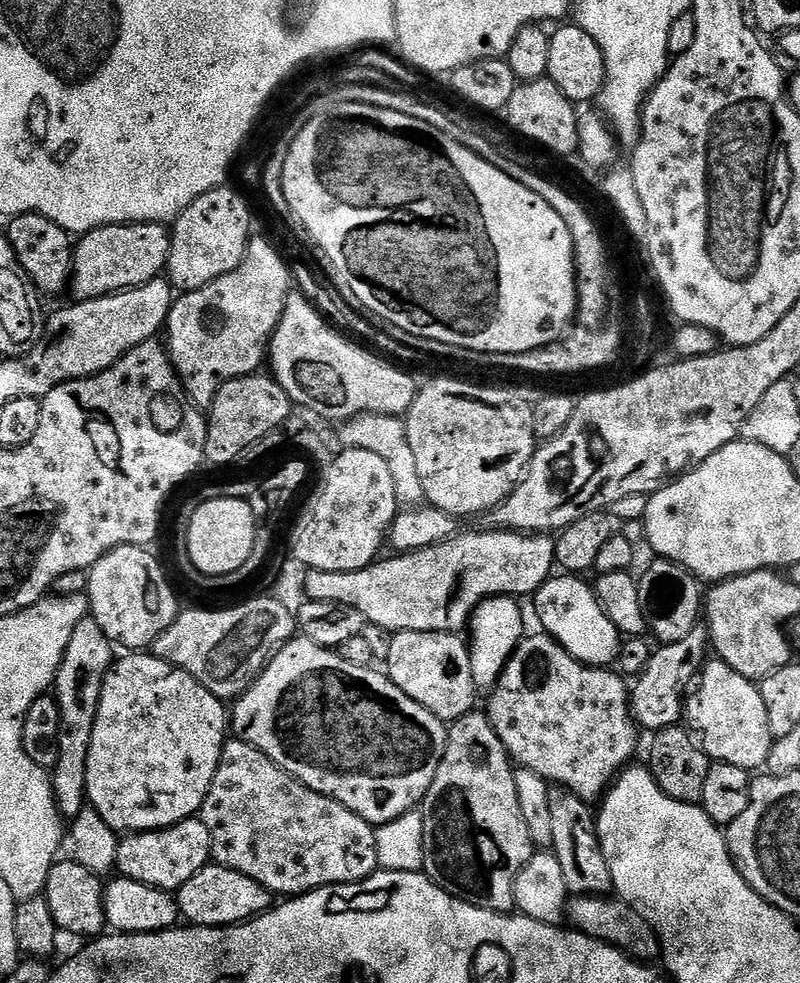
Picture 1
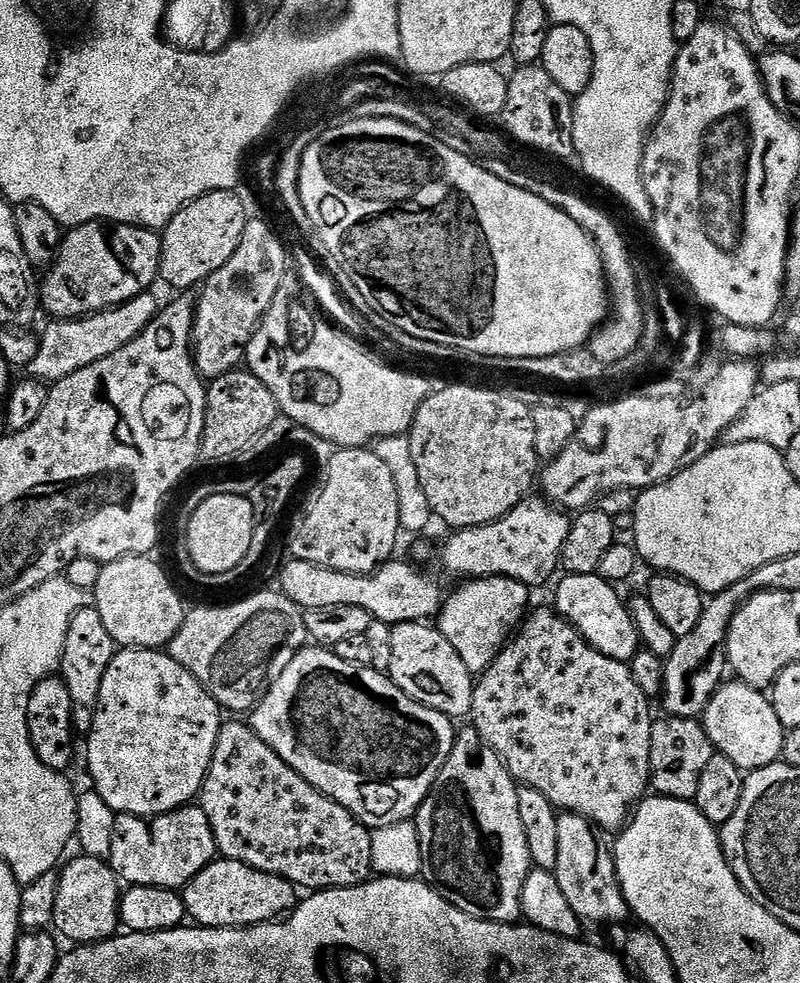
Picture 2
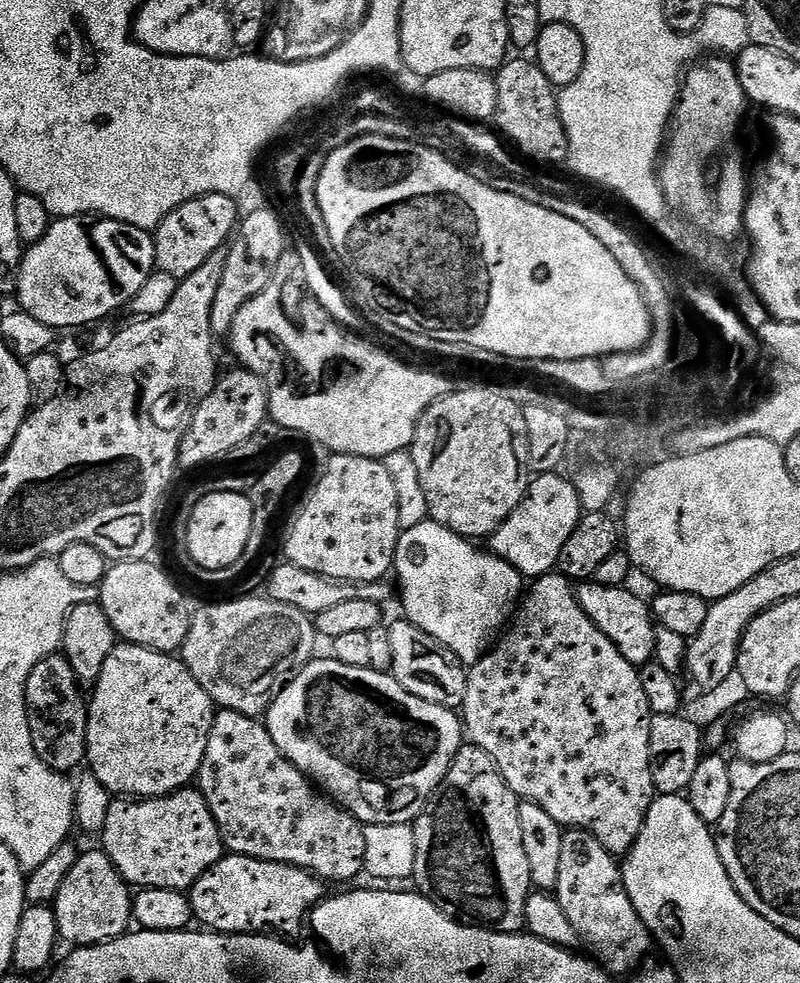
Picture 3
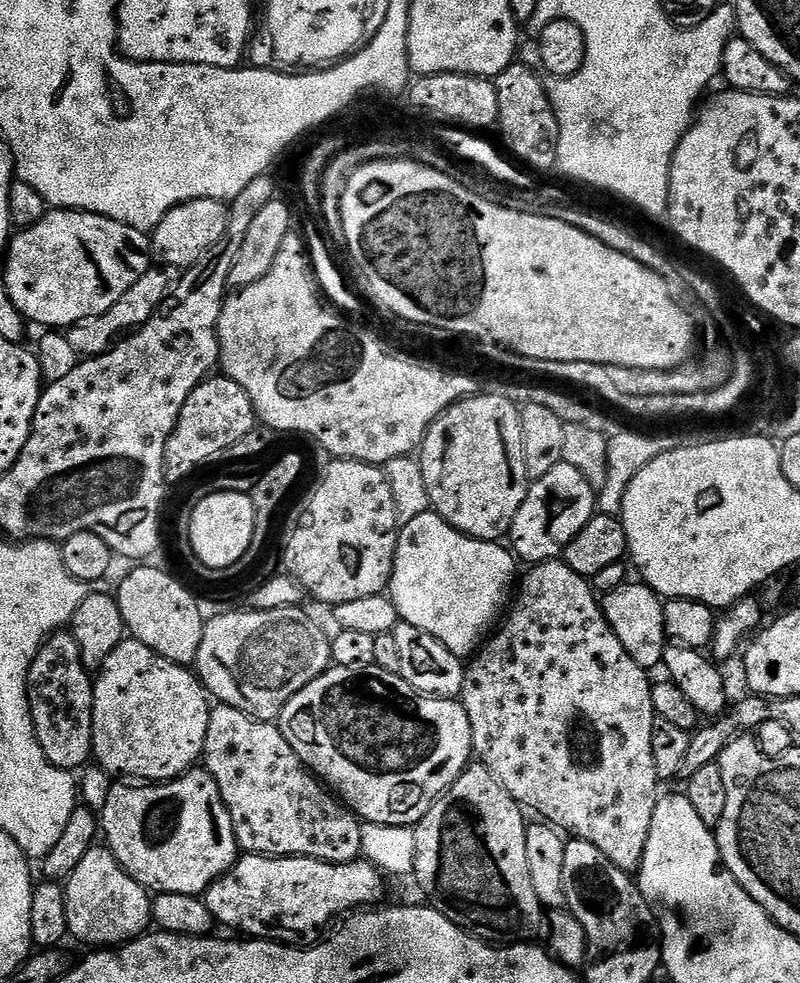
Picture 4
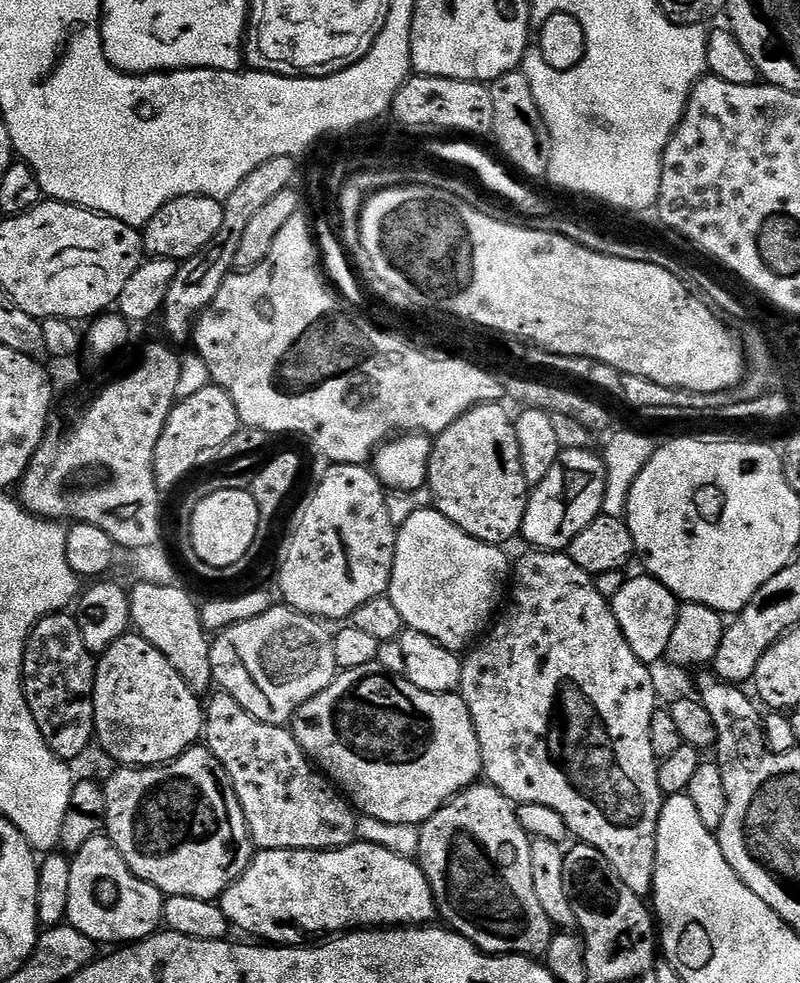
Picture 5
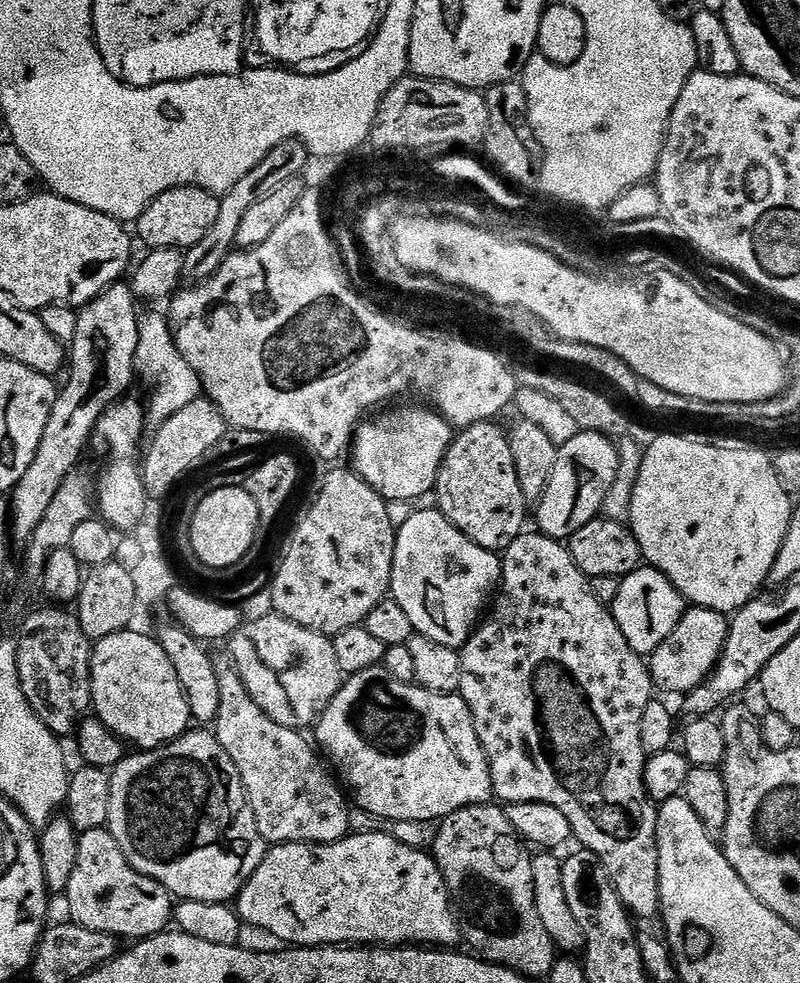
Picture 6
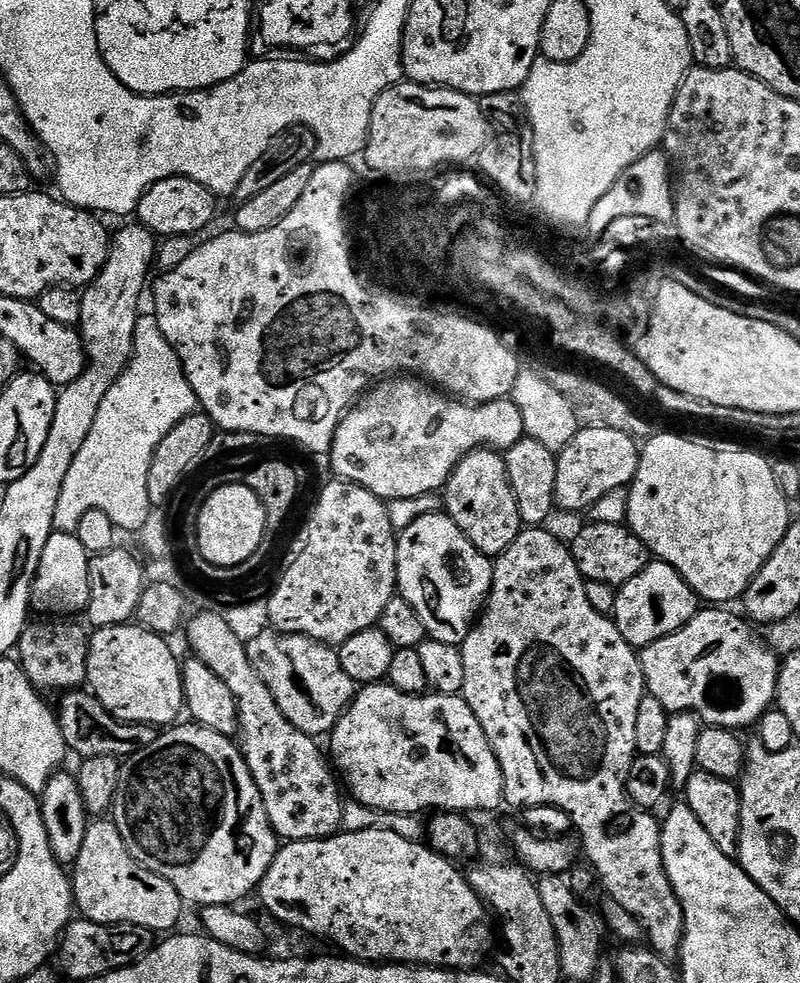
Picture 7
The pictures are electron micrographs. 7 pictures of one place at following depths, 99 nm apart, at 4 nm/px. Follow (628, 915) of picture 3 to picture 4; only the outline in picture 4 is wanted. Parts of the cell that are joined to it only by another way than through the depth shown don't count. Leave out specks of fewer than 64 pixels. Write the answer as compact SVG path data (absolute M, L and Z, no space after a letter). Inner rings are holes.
M569 839L565 843L566 862L562 865L562 886L566 890L564 899L567 911L573 918L582 922L586 930L589 949L596 952L632 952L635 948L644 948L647 944L657 943L658 925L652 908L646 902L646 898L640 892L639 883L629 873L624 872L598 846L594 846L585 840Z

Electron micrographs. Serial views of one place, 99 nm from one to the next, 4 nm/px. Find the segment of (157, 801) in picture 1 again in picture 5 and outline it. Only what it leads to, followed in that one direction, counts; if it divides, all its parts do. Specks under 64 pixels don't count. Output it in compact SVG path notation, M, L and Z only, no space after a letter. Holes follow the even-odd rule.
M139 634L118 638L99 657L96 665L94 686L94 718L96 719L97 745L104 747L108 756L113 756L120 766L130 768L153 768L177 760L187 748L193 747L204 734L204 709L201 697L186 686L182 674L170 666L161 652L154 650Z

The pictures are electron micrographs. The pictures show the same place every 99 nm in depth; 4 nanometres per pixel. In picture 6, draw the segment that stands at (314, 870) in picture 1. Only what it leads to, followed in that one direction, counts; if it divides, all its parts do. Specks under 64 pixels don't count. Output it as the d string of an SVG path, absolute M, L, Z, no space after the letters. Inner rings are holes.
M231 659L216 660L216 677L218 714L214 731L218 742L222 742L222 750L226 750L234 766L238 766L242 786L264 841L272 846L329 844L349 835L349 801L333 773L324 769L325 761L318 755L317 749L311 743L308 745L297 729L282 726L265 714L262 706L258 706L258 702L250 696L250 690L246 690Z

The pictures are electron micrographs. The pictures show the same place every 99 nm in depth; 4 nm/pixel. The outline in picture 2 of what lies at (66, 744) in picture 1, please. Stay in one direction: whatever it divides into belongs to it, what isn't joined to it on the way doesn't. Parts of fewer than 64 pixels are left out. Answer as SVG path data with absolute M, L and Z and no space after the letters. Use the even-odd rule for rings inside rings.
M94 606L80 608L74 618L70 618L70 630L66 630L66 646L62 650L58 675L66 682L66 690L70 690L72 727L77 733L87 734L94 726L94 718L100 708L102 678L106 678L106 670L117 651L118 645L114 638L110 638L106 625L102 622L102 614L98 614Z

